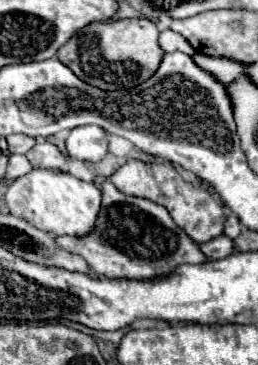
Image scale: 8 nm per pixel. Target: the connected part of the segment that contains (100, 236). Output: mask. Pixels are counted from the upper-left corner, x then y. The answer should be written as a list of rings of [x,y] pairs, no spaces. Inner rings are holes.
[[[108,178],[102,184],[102,210],[96,222],[96,228],[84,236],[84,238],[70,238],[70,236],[58,236],[56,238],[58,246],[72,252],[80,254],[86,258],[90,268],[104,278],[126,278],[126,280],[154,280],[162,276],[174,274],[174,270],[180,264],[202,264],[210,258],[202,258],[202,250],[198,250],[198,244],[180,228],[174,224],[170,218],[168,210],[156,202],[150,202],[148,198],[134,198],[122,194]]]

